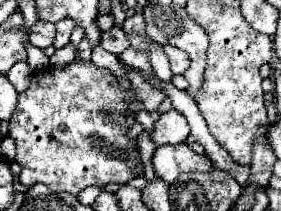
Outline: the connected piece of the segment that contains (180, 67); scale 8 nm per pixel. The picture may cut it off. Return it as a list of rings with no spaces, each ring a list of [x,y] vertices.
[[[163,46],[163,52],[167,54],[167,58],[171,62],[173,74],[183,74],[189,68],[189,56],[183,54],[183,50],[179,50],[175,46]]]

